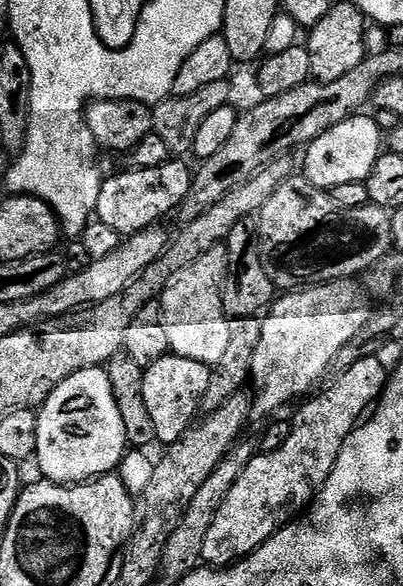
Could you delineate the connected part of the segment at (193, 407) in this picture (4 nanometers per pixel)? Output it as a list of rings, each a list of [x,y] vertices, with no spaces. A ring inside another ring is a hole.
[[[173,353],[164,356],[144,370],[144,405],[152,416],[155,440],[162,445],[176,442],[189,431],[202,406],[204,393],[208,393],[211,368]]]

